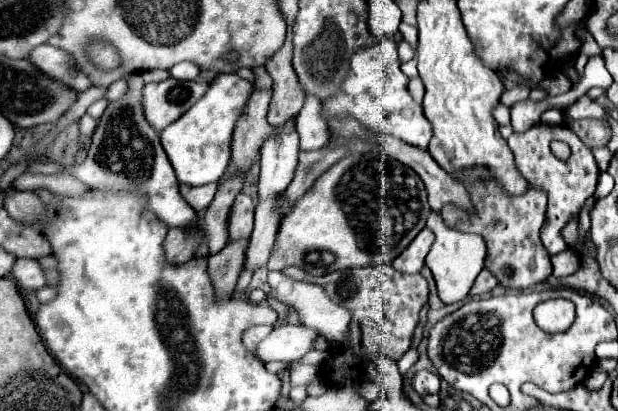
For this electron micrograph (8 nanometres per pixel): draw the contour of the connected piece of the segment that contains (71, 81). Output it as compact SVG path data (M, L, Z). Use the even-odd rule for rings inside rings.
M42 44L32 50L30 62L34 62L42 72L52 76L54 80L60 80L78 92L84 92L92 86L88 76L84 76L84 72L76 68L76 62L72 60L72 56L68 56L68 52L64 52L62 48Z

